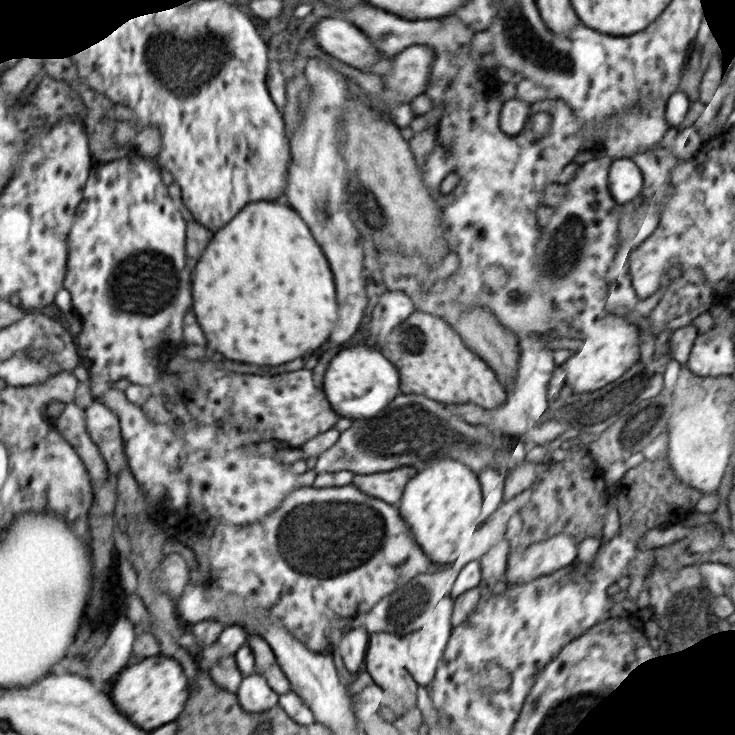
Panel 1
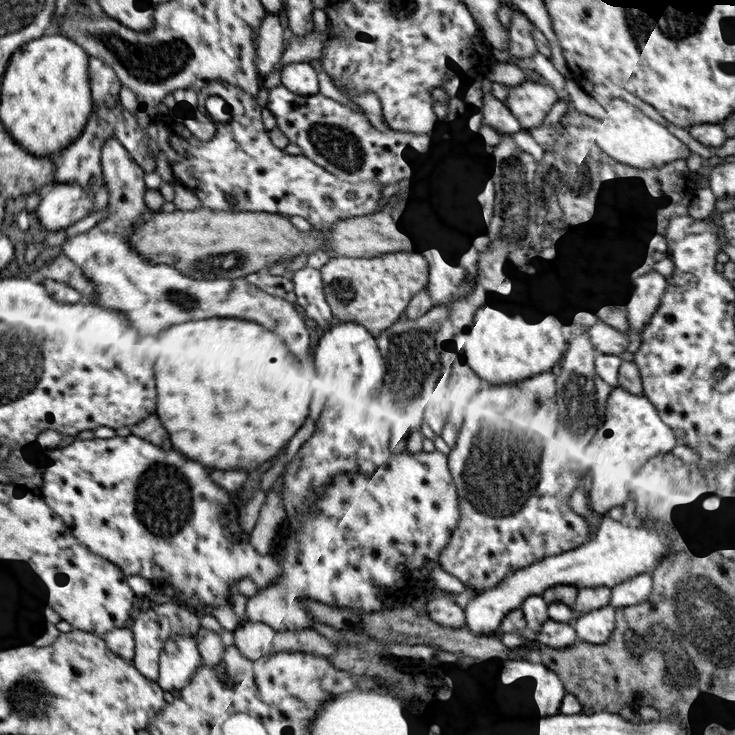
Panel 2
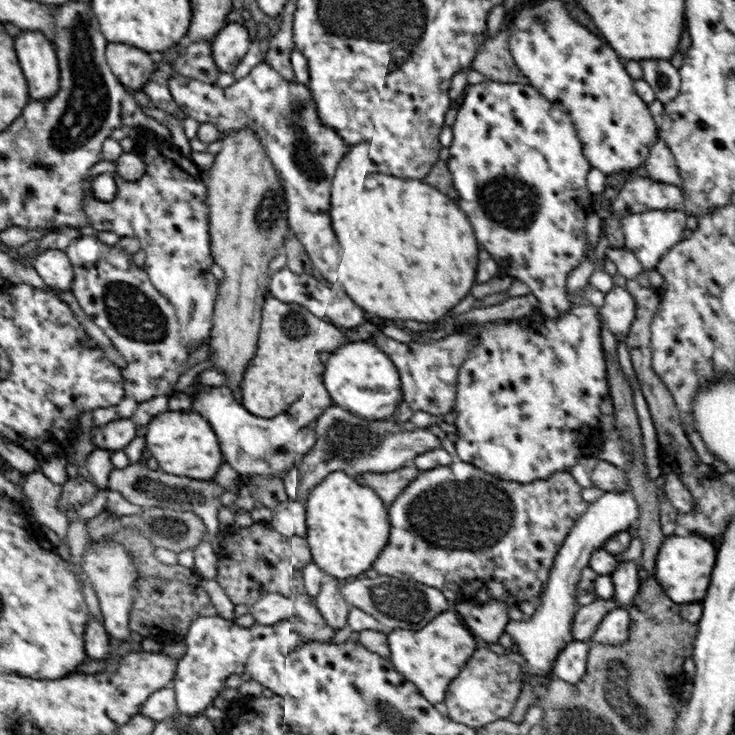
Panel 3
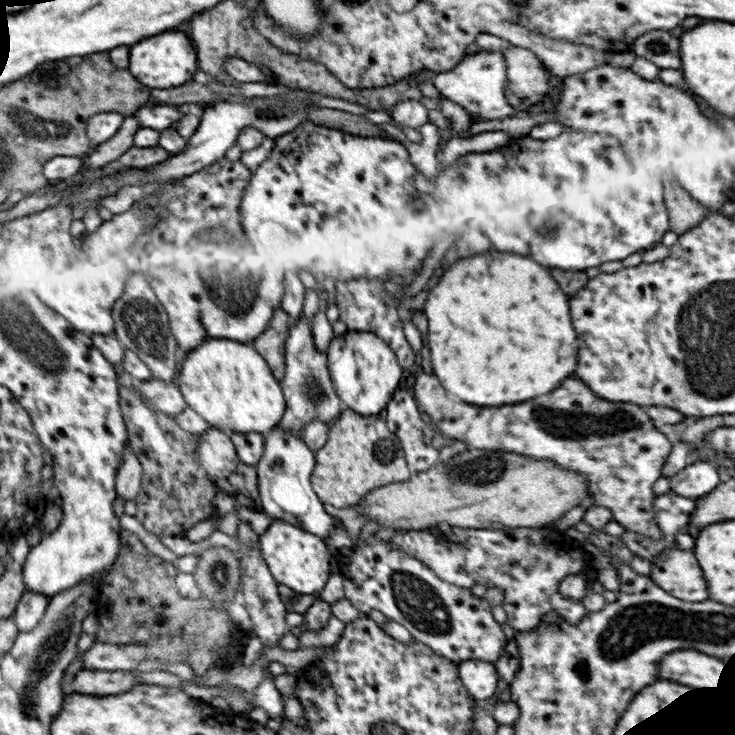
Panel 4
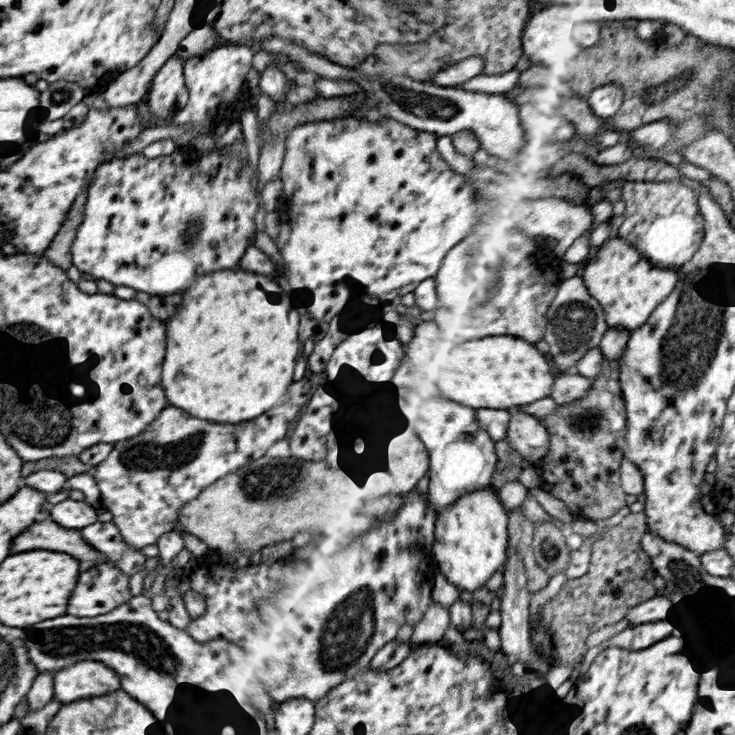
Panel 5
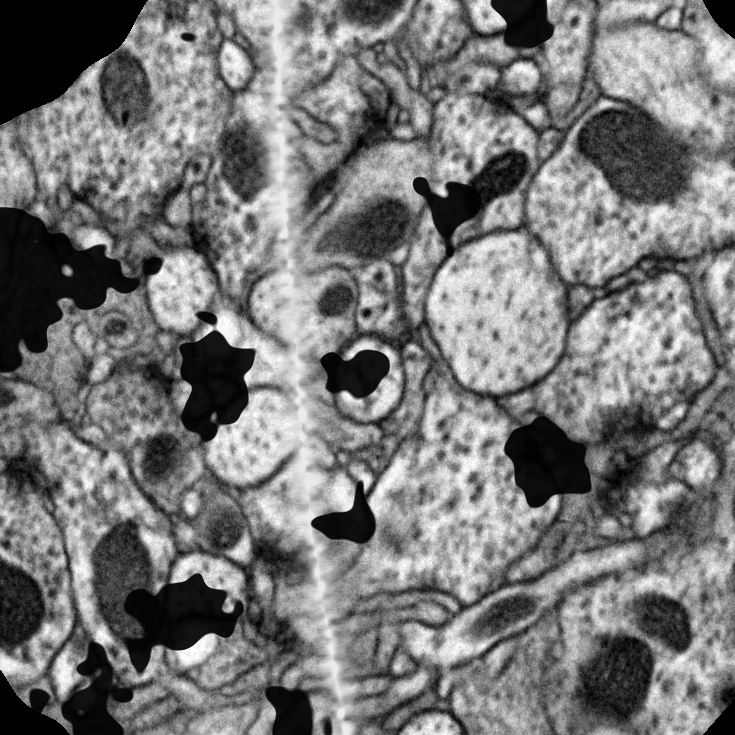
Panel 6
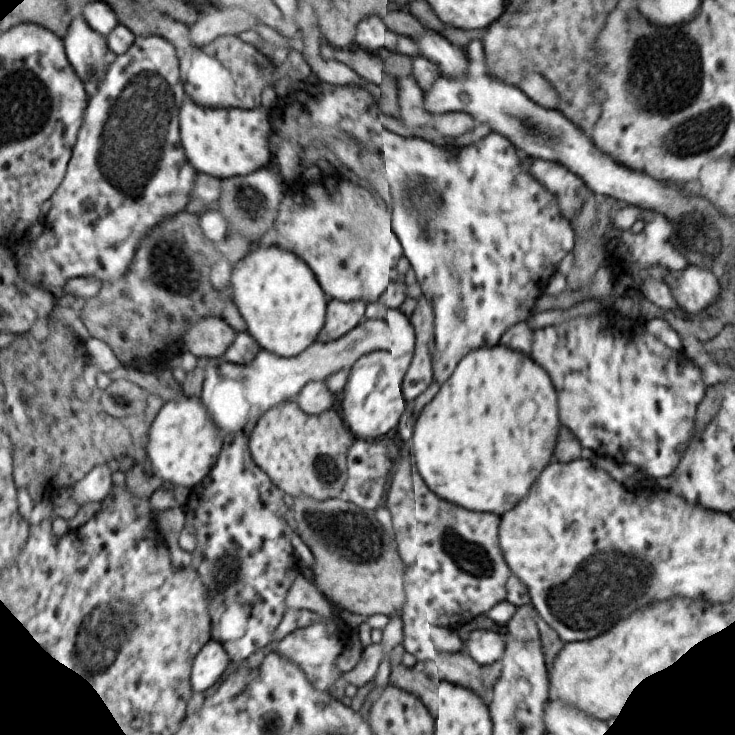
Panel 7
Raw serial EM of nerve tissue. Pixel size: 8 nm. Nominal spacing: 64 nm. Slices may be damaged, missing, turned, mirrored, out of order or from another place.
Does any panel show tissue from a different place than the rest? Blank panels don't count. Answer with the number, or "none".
none

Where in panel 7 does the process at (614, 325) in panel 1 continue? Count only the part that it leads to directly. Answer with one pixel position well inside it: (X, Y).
(184, 446)

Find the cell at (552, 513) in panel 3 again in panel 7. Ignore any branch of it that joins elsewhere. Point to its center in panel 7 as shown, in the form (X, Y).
(349, 240)

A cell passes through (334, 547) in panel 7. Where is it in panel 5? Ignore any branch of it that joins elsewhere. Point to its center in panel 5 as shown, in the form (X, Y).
(264, 502)

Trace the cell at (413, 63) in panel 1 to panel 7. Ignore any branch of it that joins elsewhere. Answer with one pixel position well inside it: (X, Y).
(453, 574)

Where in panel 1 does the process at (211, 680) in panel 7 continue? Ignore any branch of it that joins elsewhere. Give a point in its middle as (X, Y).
(626, 178)

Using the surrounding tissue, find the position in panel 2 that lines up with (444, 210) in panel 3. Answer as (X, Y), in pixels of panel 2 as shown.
(182, 433)

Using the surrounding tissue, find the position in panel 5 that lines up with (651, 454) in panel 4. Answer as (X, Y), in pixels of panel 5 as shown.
(114, 489)

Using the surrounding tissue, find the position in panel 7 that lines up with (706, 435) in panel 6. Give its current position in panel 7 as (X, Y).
(699, 316)

